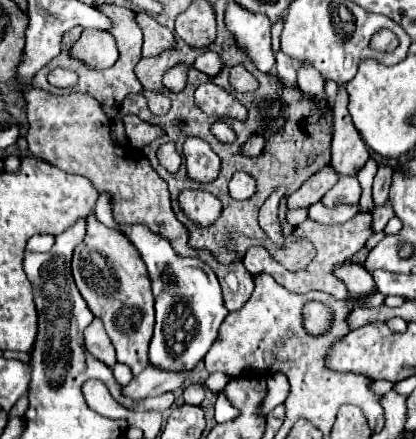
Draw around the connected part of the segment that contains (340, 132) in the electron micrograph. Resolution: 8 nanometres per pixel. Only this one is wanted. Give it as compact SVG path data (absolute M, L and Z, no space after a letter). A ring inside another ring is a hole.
M340 87L334 99L334 137L332 137L332 161L330 165L338 175L358 177L358 171L370 159L368 147L358 135L350 113L346 109L346 89Z

